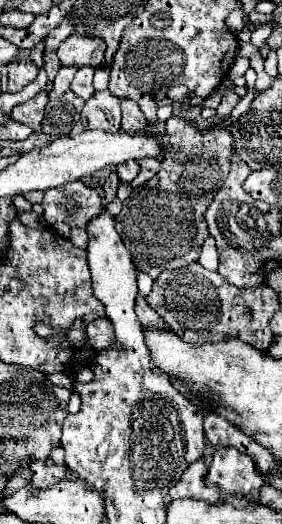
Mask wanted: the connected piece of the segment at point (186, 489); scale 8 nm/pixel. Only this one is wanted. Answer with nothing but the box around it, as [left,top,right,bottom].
[169,460,219,502]

